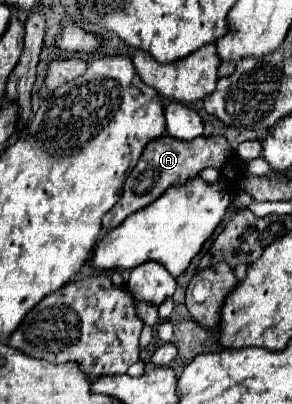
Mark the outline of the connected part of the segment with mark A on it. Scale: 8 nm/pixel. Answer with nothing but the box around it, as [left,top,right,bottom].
[103,136,231,230]

